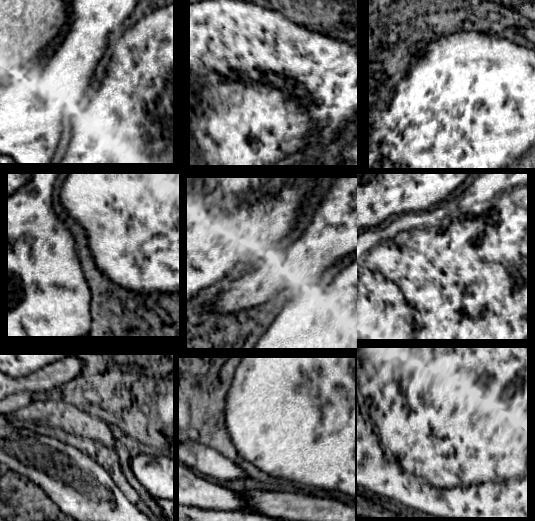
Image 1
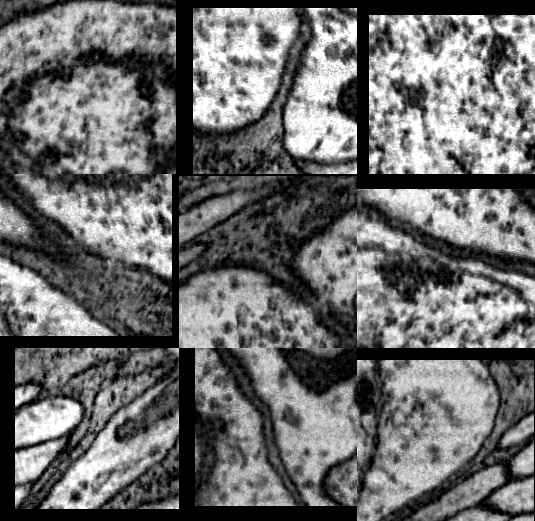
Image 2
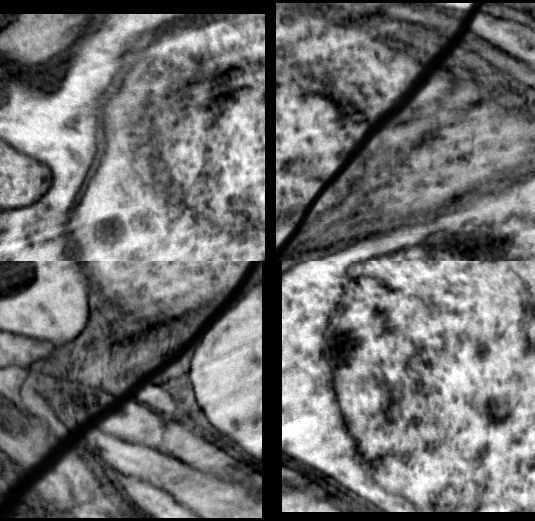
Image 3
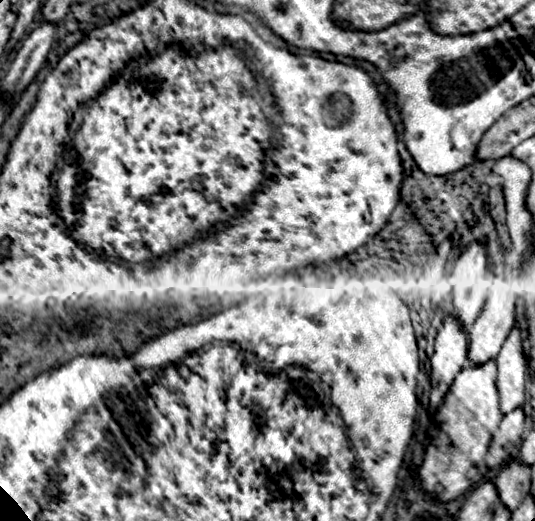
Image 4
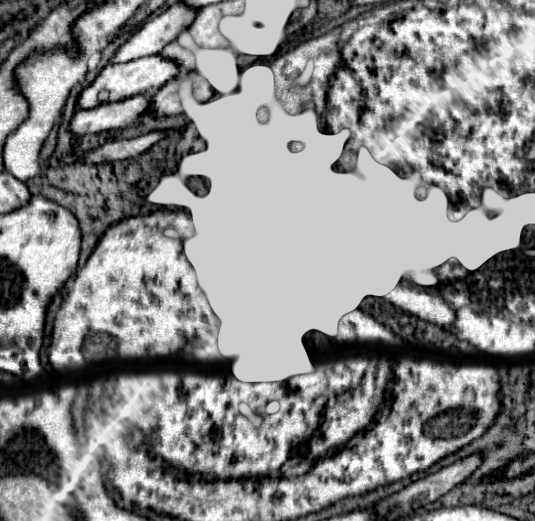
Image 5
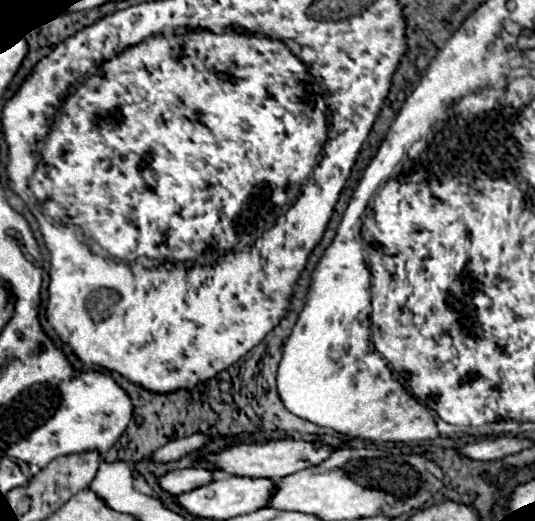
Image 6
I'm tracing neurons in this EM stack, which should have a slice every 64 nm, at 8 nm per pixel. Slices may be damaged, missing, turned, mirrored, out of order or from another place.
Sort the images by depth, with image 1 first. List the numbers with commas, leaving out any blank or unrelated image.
1, 2, 3, 4, 5, 6

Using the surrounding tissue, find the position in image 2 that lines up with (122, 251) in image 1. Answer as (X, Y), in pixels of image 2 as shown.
(245, 74)

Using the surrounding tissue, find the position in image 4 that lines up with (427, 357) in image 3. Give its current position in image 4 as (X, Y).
(254, 468)

